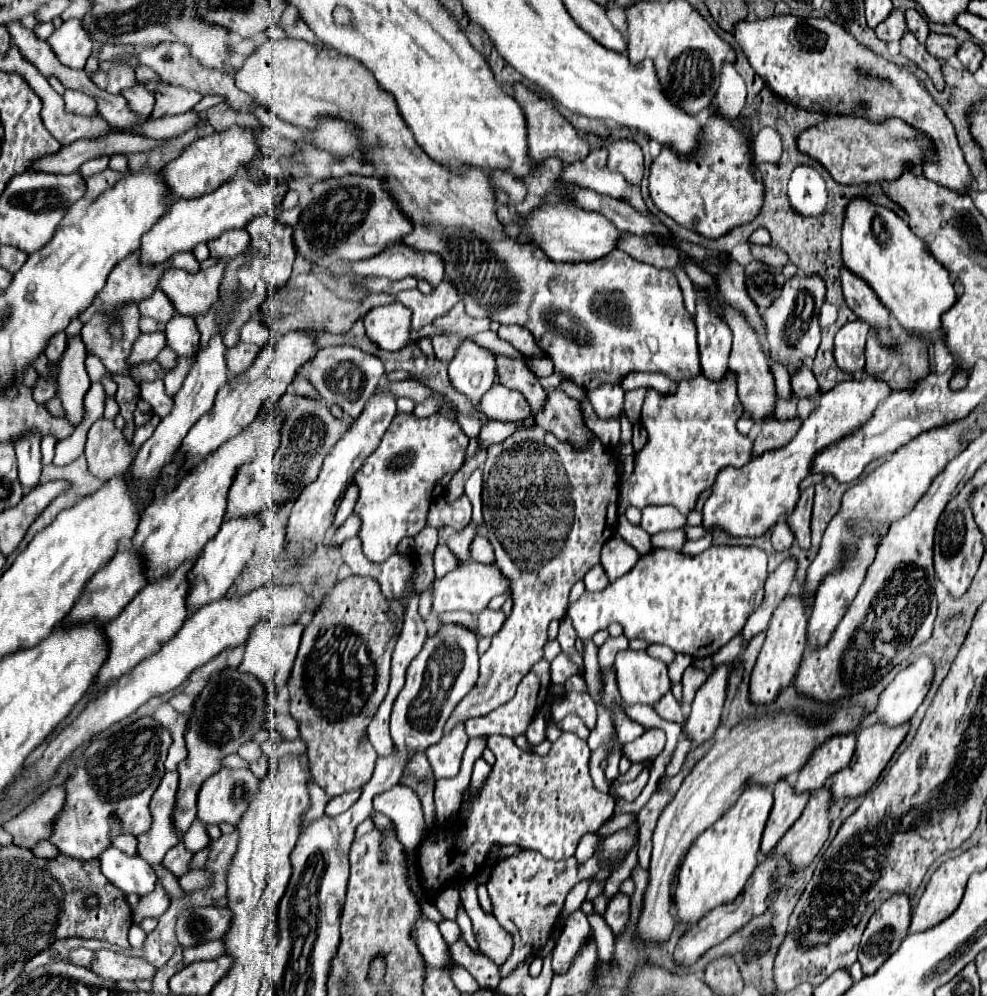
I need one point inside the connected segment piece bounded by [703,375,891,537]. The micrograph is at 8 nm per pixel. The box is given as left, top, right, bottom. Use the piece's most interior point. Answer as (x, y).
(745, 502)

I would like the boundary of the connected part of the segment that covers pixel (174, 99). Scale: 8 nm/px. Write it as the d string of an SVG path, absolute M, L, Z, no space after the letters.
M143 81L141 85L145 89L149 89L157 97L157 103L155 103L155 107L153 107L153 111L150 114L152 120L159 119L159 117L167 117L167 115L185 113L195 103L199 103L201 97L203 97L197 91L165 85L165 83L159 83L159 81Z

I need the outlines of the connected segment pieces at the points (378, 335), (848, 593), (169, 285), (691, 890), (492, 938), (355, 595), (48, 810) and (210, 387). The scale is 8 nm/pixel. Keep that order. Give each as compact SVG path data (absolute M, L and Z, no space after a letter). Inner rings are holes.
M401 303L377 307L363 319L367 337L383 351L399 351L407 345L416 344L428 359L435 354L429 337L411 339L411 311Z
M865 535L857 541L857 551L853 553L853 559L849 559L849 563L845 563L845 567L841 567L841 571L833 571L833 575L827 575L821 581L821 587L817 589L815 595L815 605L813 605L813 613L809 617L809 629L807 629L807 645L809 649L819 649L823 645L827 645L831 633L835 631L837 623L843 619L847 607L851 605L851 601L855 599L863 579L865 579L865 571L869 569L869 565L875 559L877 547L879 547L881 539L877 539L877 535Z
M223 261L199 273L187 273L171 267L163 271L157 289L169 297L177 313L181 315L205 313L219 299L223 267L225 267Z
M749 785L737 803L729 807L707 831L703 831L695 843L689 847L681 869L679 883L675 891L675 919L681 923L697 923L711 909L731 903L745 887L753 869L757 867L759 843L773 807L773 793L769 787Z
M461 887L461 903L469 915L469 919L473 921L473 929L479 941L479 947L485 955L489 955L489 959L501 967L511 951L513 951L513 937L501 929L501 925L497 923L495 917L487 915L479 901L477 901L477 887Z
M347 577L339 581L331 593L325 597L323 609L315 613L311 623L305 627L301 637L301 647L289 675L289 695L291 695L291 715L299 723L303 741L307 743L309 769L313 781L325 789L327 795L335 797L345 791L361 789L373 775L377 753L367 741L367 725L371 723L377 707L387 695L389 687L389 665L391 653L397 643L397 633L401 631L403 611L395 603L381 595L381 587L371 577Z
M49 787L43 795L31 801L17 817L3 823L3 829L13 837L17 847L31 849L37 841L49 839L53 821L65 805L65 789Z
M215 333L209 343L197 353L195 363L189 369L187 379L183 381L183 387L179 389L179 393L173 397L173 409L171 413L161 419L159 427L155 429L155 433L151 435L151 439L147 439L143 443L143 447L139 449L133 465L131 465L131 473L135 475L135 479L139 483L145 485L153 485L153 479L157 477L159 469L171 459L171 455L179 449L179 443L185 439L185 435L189 433L189 429L199 421L201 415L205 415L207 411L211 411L213 401L217 391L227 383L227 365L225 365L225 345L221 341L221 333Z

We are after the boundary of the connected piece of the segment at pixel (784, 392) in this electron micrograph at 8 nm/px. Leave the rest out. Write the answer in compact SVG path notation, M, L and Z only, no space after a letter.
M773 363L771 371L773 371L773 377L777 381L777 395L781 399L791 399L793 391L791 391L791 377L789 377L787 369L781 367L781 365L777 365L777 363Z

